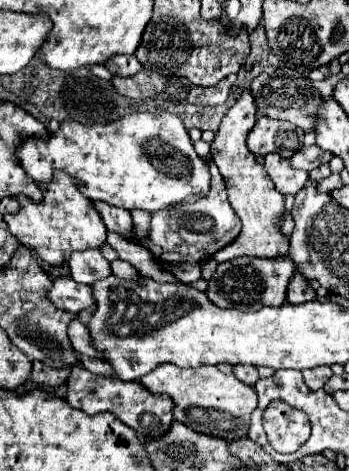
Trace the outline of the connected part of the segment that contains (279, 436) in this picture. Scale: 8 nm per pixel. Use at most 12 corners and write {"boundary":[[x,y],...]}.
{"boundary":[[272,401],[262,423],[278,453],[310,437],[310,423],[284,401]]}

